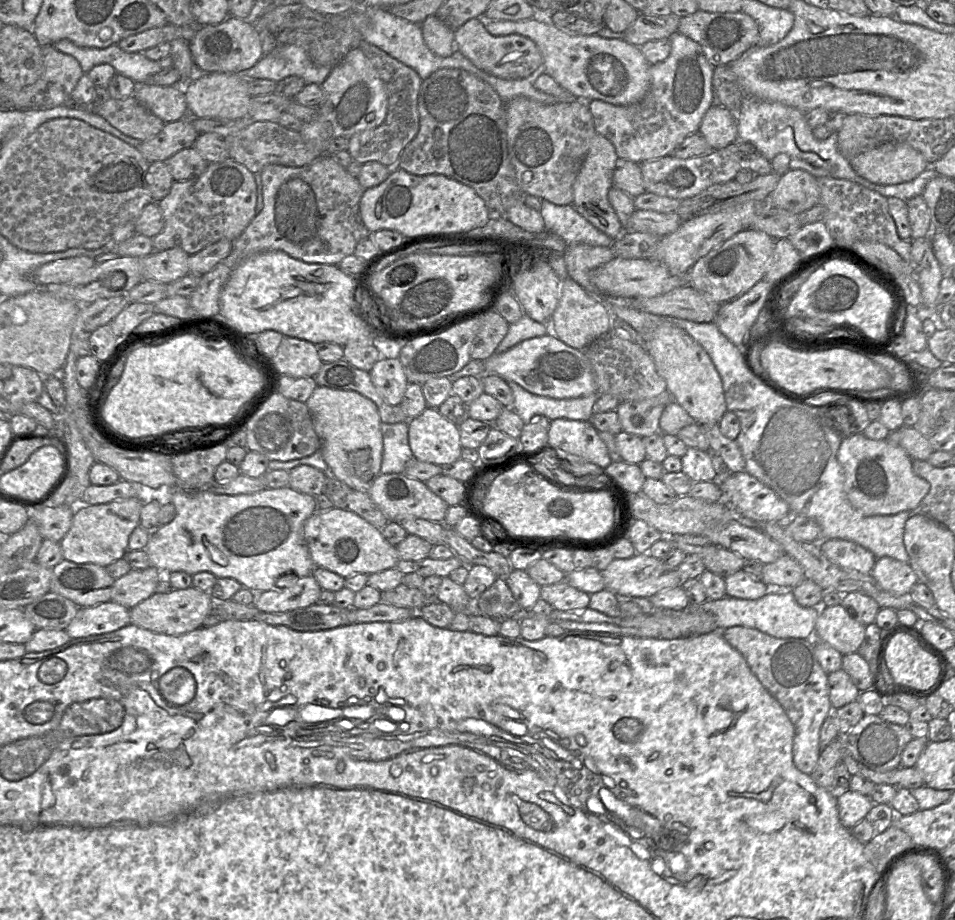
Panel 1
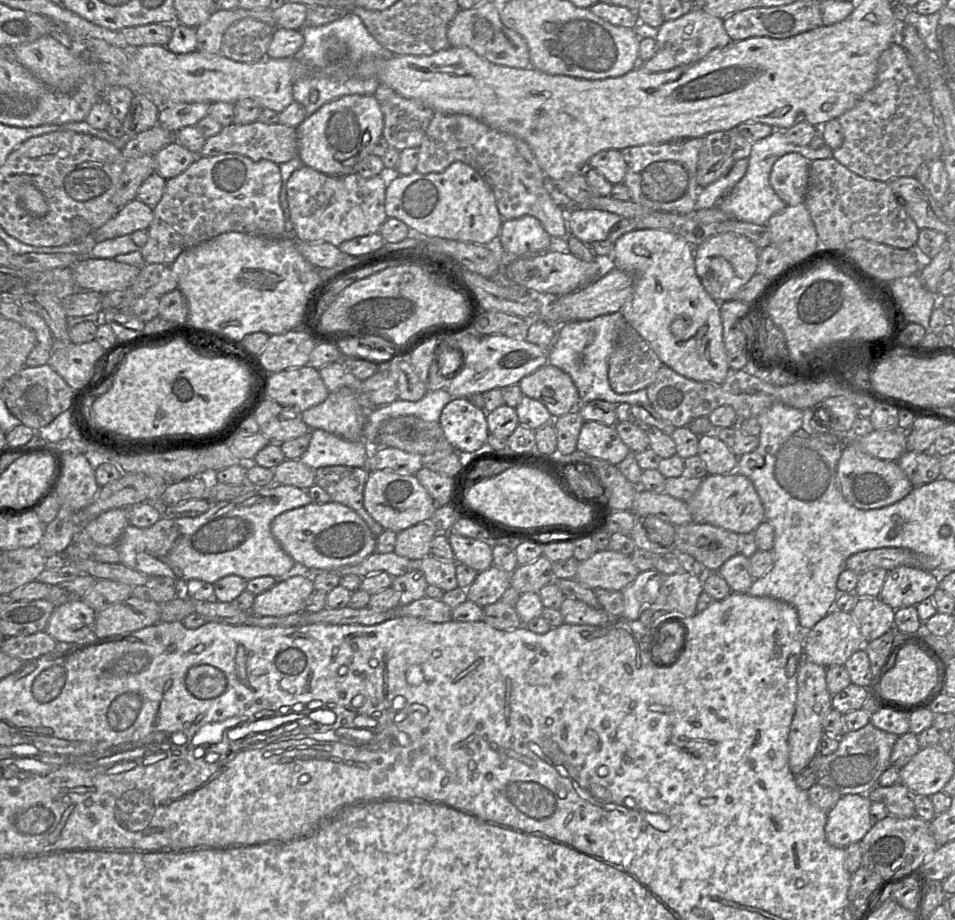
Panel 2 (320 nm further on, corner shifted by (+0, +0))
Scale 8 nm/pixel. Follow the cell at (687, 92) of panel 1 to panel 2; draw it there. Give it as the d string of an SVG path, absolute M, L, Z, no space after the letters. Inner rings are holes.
M694 6L685 15L675 20L664 21L658 28L656 42L657 52L647 61L639 61L637 68L642 68L648 73L660 73L693 64L703 59L713 49L728 45L731 39L724 29L721 18L709 15Z

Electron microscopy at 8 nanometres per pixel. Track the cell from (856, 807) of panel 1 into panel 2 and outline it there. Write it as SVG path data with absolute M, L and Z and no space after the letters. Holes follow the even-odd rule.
M866 794L842 795L827 813L825 836L828 843L838 848L845 848L852 843L860 842L873 826L870 816L871 803Z

